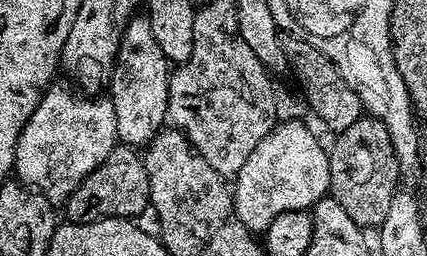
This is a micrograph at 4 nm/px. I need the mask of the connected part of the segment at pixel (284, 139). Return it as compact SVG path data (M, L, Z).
M284 120L269 131L267 138L263 138L255 150L251 150L251 158L243 162L243 170L237 172L231 184L235 214L239 222L243 222L243 226L254 234L264 233L265 227L279 218L279 214L312 209L329 192L329 154L326 145L317 141L316 134L307 125L297 120Z

